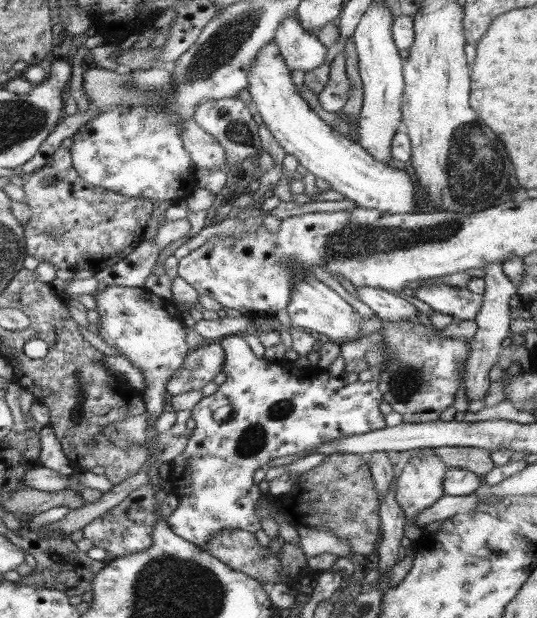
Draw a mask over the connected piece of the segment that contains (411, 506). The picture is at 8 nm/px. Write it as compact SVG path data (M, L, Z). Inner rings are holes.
M424 448L414 450L411 457L400 467L396 478L395 501L403 508L403 516L406 517L404 535L412 540L417 540L424 533L421 528L416 528L412 519L425 508L430 508L437 500L445 495L443 480L447 466L433 453L433 449Z

